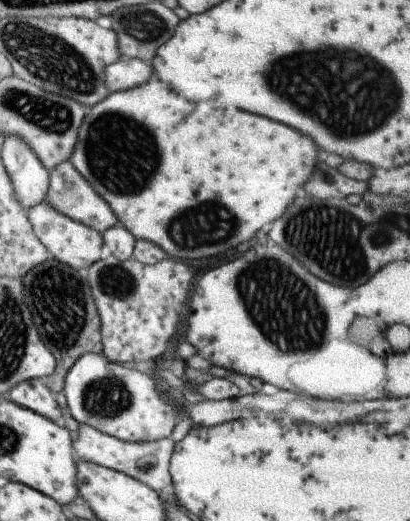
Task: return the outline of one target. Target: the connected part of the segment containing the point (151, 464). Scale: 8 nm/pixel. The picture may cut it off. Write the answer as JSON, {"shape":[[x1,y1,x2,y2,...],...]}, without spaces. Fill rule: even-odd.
{"shape":[[78,423,78,427,78,436,71,438,75,459,94,462,102,468,126,474,142,484,150,486,156,493,165,489,166,486,171,486,168,468,174,443,170,438,162,438,154,442,122,442,122,440,102,434,86,424]]}

